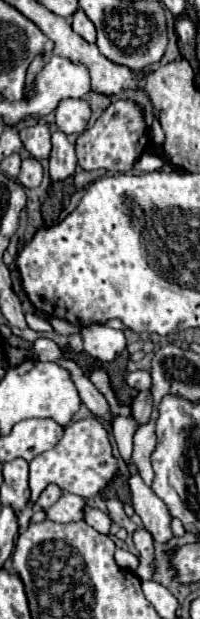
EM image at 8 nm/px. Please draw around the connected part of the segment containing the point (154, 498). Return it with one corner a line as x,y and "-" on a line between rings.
139,476
129,478
131,494
133,494
133,508
143,520
143,528
151,532
153,540
167,544
171,542
171,514
165,502
143,484

